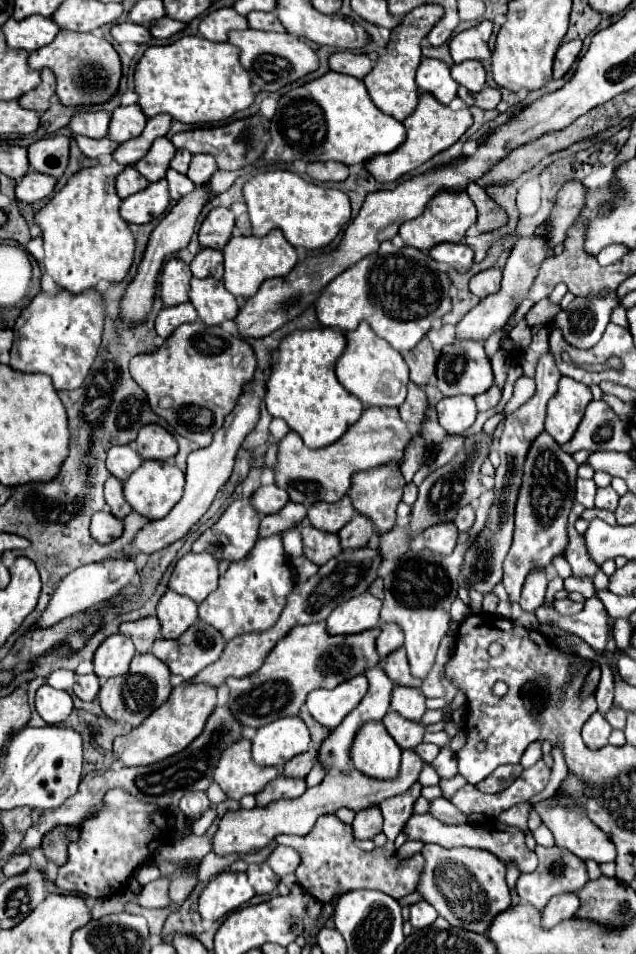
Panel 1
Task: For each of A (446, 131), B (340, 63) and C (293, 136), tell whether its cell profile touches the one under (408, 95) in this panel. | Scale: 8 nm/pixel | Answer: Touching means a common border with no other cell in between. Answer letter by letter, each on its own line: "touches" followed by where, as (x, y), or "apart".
A: touches (414, 109)
B: touches (370, 71)
C: touches (376, 105)

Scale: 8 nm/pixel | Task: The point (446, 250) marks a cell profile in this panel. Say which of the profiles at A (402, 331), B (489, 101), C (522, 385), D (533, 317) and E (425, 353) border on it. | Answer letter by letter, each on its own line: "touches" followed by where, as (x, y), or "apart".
A: touches (435, 260)
B: apart
C: apart
D: apart
E: apart

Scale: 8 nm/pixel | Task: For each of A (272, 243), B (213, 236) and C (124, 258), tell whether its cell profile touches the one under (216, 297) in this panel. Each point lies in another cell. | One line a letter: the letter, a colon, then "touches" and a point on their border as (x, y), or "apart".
A: touches (230, 291)
B: apart
C: apart

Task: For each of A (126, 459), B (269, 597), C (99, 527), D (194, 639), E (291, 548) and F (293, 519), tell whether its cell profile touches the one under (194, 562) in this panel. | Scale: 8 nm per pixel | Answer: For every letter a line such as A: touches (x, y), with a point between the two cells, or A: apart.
A: apart
B: touches (212, 591)
C: apart
D: apart
E: apart
F: apart

